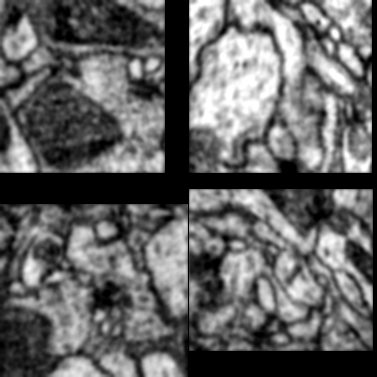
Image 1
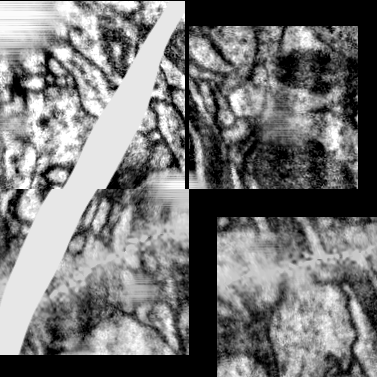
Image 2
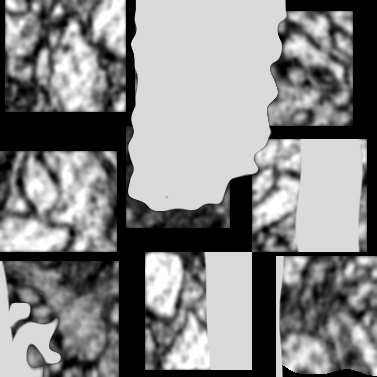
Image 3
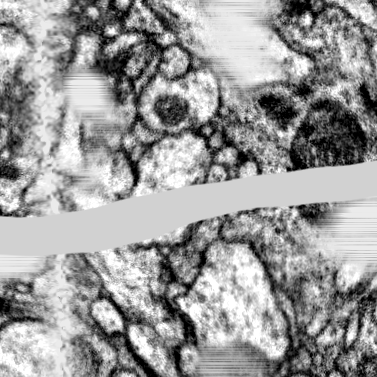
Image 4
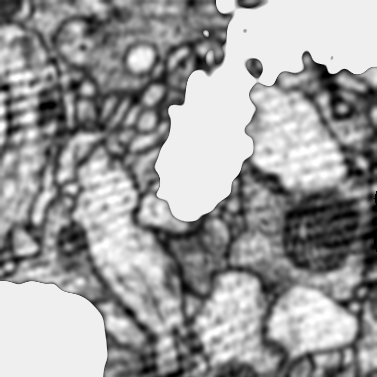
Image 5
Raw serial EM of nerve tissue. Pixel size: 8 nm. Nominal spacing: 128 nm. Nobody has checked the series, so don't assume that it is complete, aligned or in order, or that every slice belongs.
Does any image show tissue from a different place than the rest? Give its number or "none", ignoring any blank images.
none

